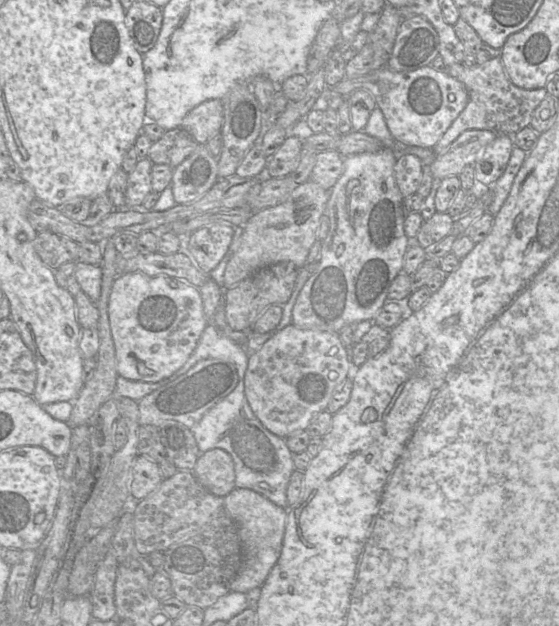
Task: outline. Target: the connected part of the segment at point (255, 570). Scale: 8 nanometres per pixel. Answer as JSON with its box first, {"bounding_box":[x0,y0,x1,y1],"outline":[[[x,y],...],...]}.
{"bounding_box":[224,487,287,593],"outline":[[[237,487],[224,497],[224,507],[237,525],[243,552],[242,567],[232,581],[230,589],[234,592],[247,593],[263,585],[280,556],[287,509],[277,506],[254,490]]]}

